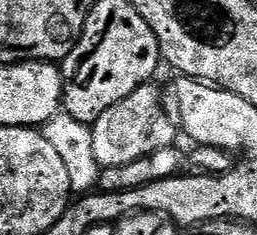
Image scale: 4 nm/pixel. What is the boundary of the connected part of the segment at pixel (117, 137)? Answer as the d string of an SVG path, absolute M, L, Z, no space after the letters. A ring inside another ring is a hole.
M149 82L138 86L134 94L122 98L102 118L98 118L91 125L92 137L94 138L94 158L98 158L101 167L117 168L126 162L134 162L146 154L154 154L154 150L171 148L177 143L178 124L175 119L164 109L166 96L160 93L156 82ZM172 119L172 120L171 120Z

